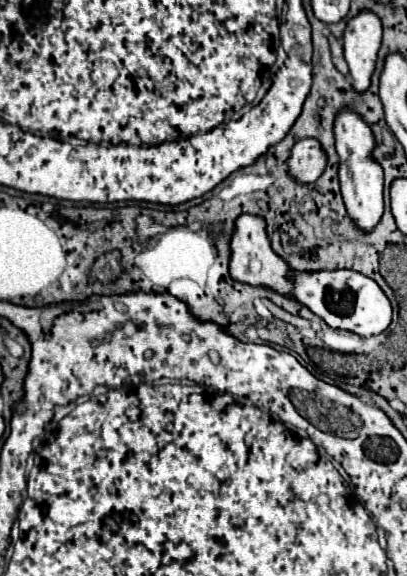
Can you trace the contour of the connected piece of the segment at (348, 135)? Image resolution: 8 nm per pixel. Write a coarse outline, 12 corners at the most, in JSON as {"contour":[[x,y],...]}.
{"contour":[[335,121],[339,181],[349,217],[369,233],[383,217],[383,169],[369,125]]}

